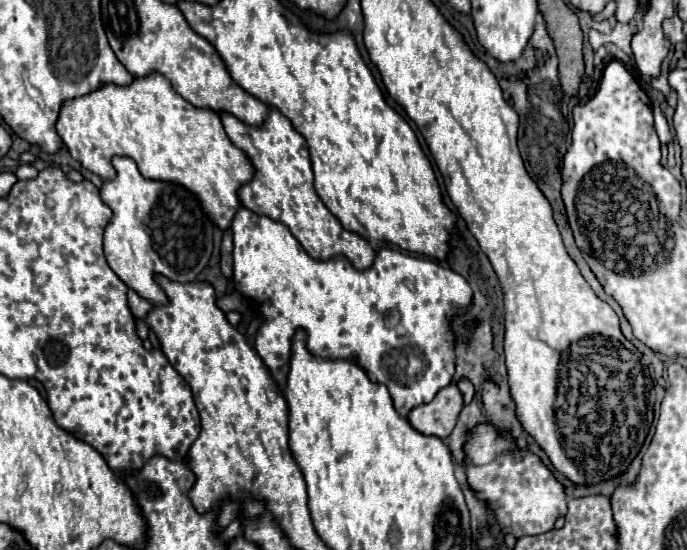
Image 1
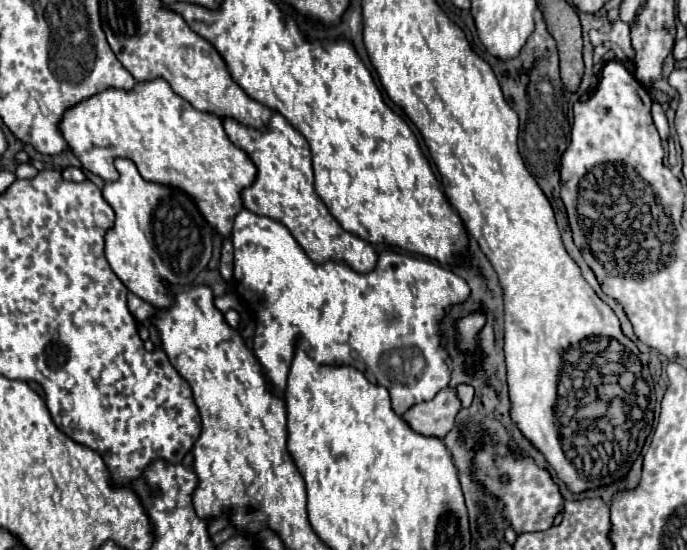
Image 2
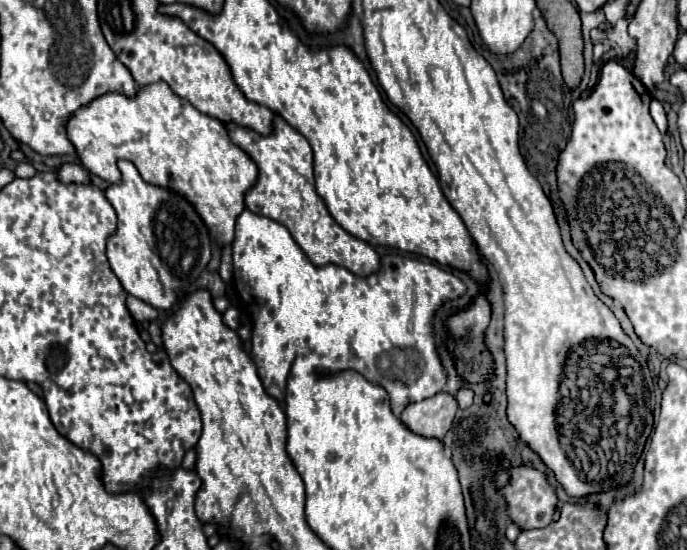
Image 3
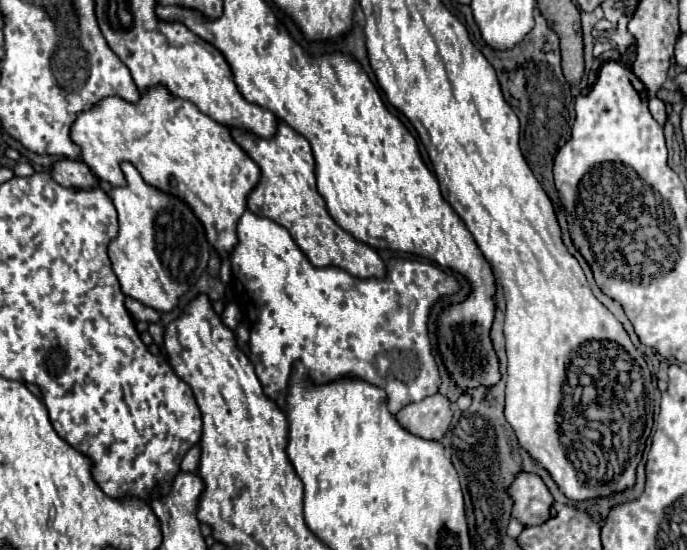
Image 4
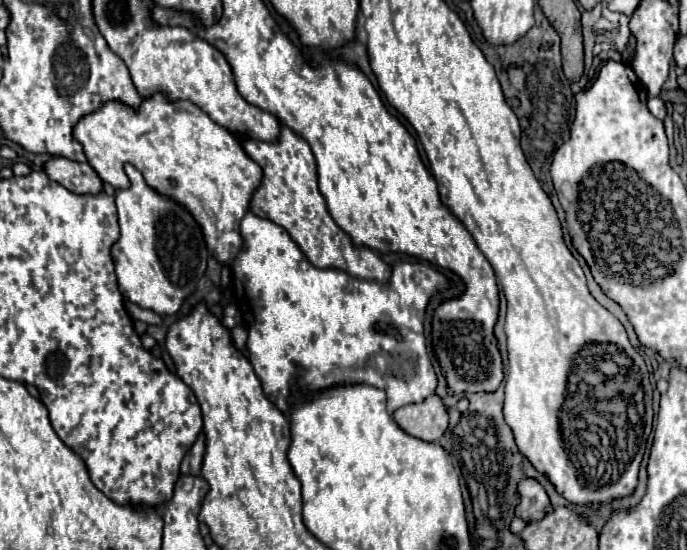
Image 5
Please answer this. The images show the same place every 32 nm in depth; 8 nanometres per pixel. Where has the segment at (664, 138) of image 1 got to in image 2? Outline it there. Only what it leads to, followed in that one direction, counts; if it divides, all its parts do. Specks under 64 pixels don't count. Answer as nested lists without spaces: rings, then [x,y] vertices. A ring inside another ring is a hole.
[[[652,104],[652,116],[654,116],[654,124],[658,128],[658,134],[662,140],[668,140],[670,138],[670,132],[668,132],[668,120],[666,120],[666,114],[662,110],[660,104]]]

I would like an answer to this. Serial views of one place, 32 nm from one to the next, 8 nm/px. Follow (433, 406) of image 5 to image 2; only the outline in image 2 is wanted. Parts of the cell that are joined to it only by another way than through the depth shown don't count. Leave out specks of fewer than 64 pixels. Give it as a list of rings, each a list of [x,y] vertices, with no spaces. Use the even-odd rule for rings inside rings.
[[[444,388],[434,396],[434,400],[410,408],[410,412],[404,414],[404,420],[418,434],[444,438],[454,428],[454,418],[460,408],[462,406],[456,388]]]

